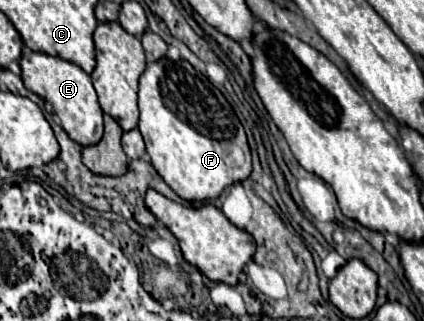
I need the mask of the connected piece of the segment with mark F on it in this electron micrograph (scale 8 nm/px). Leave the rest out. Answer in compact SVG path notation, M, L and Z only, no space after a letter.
M170 58L148 62L146 70L140 76L138 106L140 106L138 130L144 136L150 162L156 168L156 172L162 176L162 180L180 198L214 200L220 196L224 188L248 178L248 174L252 172L250 148L240 120L236 118L232 106L222 96L222 92L204 74L200 74L190 62L186 60L174 62Z

